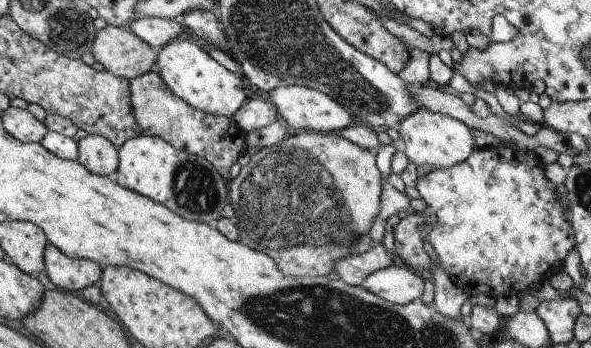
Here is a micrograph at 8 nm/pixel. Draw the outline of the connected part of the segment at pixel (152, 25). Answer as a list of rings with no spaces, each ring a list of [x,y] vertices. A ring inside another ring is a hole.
[[[141,17],[130,23],[129,29],[137,34],[153,49],[160,50],[163,46],[187,35],[187,30],[176,20],[162,17]]]

